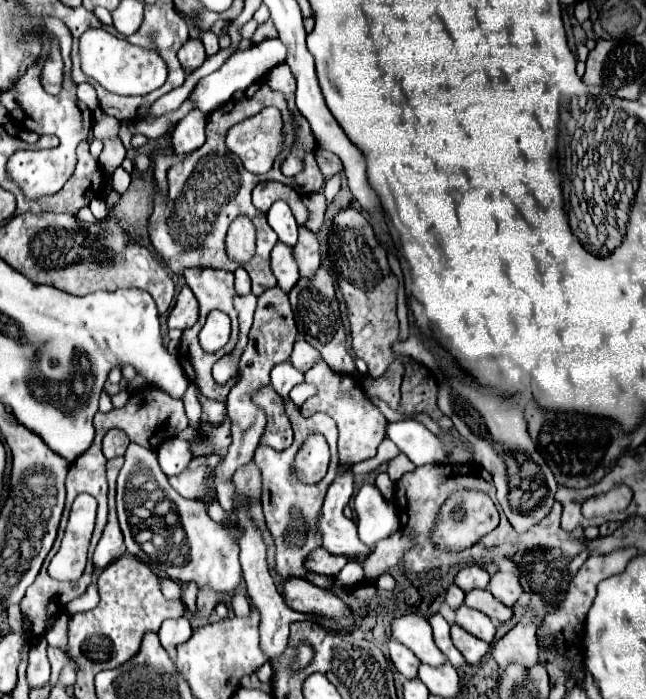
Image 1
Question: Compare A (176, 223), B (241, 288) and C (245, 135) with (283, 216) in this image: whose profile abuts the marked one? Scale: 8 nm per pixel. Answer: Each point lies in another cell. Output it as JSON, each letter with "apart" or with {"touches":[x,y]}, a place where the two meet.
{"A":{"touches":[271,227]},"B":"apart","C":"apart"}

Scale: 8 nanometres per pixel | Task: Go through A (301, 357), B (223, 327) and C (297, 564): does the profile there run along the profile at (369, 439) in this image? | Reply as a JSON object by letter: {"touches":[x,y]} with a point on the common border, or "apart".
{"A":{"touches":[312,367]},"B":"apart","C":{"touches":[335,424]}}

